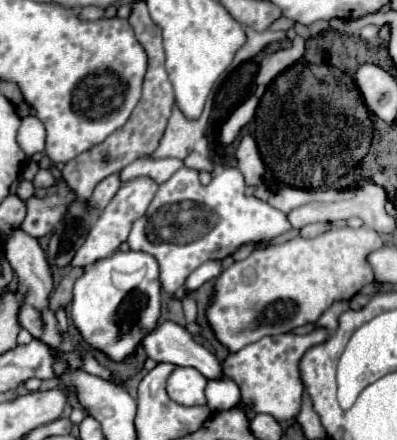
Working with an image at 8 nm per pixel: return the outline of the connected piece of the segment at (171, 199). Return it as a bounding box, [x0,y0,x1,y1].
[128,167,290,293]

